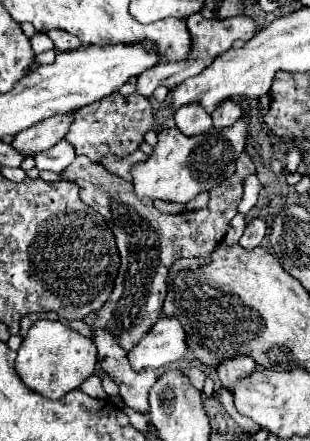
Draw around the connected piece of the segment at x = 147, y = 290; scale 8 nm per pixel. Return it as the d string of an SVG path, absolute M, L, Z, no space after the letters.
M242 152L236 160L234 176L230 176L226 182L210 192L210 202L206 208L182 214L162 214L154 208L152 202L142 202L140 198L136 198L132 194L134 190L130 182L108 172L102 164L96 164L86 156L76 156L76 160L64 170L64 174L42 170L42 180L70 180L78 184L82 202L100 212L116 236L122 264L108 302L96 312L92 330L104 328L112 332L124 350L130 350L134 342L140 342L140 338L150 330L150 326L154 326L162 312L168 266L172 266L174 258L212 254L212 250L226 236L230 220L238 214L238 204L242 200L242 180L248 174L254 174L254 164L250 156Z

